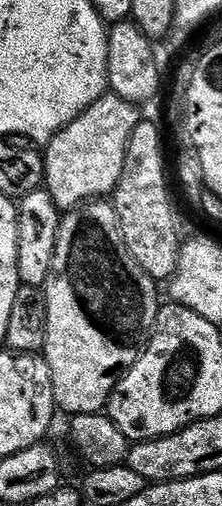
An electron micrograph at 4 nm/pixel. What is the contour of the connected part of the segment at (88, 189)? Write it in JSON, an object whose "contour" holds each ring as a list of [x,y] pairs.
{"contour":[[[106,92],[78,115],[71,124],[63,127],[47,142],[43,149],[45,184],[58,209],[76,209],[86,201],[105,199],[117,188],[127,159],[127,147],[135,127],[143,120],[137,114],[138,106],[113,92]]]}

